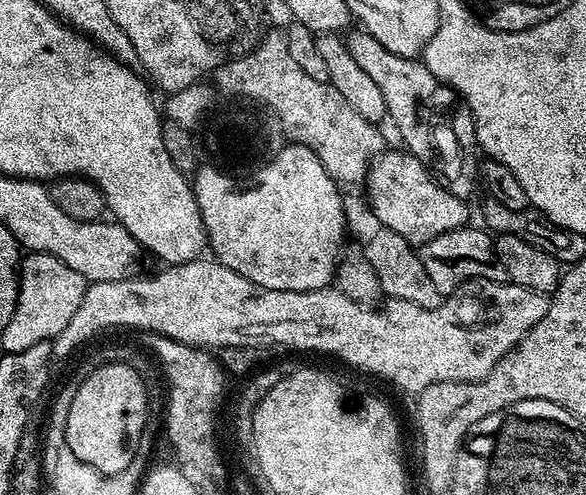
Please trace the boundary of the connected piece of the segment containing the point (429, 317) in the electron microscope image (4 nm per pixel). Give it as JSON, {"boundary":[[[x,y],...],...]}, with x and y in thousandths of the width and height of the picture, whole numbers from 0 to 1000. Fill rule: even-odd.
{"boundary":[[[369,523],[352,525],[323,527],[312,535],[283,535],[265,560],[230,556],[213,560],[203,568],[162,568],[148,574],[147,594],[137,612],[137,622],[130,628],[130,636],[123,636],[116,661],[109,661],[109,669],[102,669],[102,677],[94,681],[89,691],[90,719],[94,723],[113,721],[131,697],[143,695],[152,681],[164,679],[172,665],[201,665],[206,657],[215,665],[229,665],[227,669],[249,667],[276,673],[280,679],[287,679],[311,695],[350,701],[358,709],[377,709],[389,697],[437,697],[442,695],[444,685],[452,685],[456,691],[469,689],[474,697],[490,697],[495,705],[538,705],[543,713],[565,713],[567,719],[578,721],[580,727],[592,729],[594,735],[606,737],[608,743],[619,745],[625,754],[640,754],[642,760],[667,770],[679,786],[695,786],[701,798],[712,798],[730,780],[753,770],[824,770],[840,749],[840,741],[846,741],[846,733],[853,733],[853,725],[860,725],[860,717],[874,711],[882,701],[887,685],[894,685],[894,677],[901,677],[901,669],[908,661],[915,661],[915,653],[922,653],[922,644],[928,644],[928,636],[935,636],[935,620],[939,618],[939,600],[933,594],[901,588],[901,580],[872,576],[862,564],[834,568],[824,560],[804,560],[800,568],[792,570],[785,582],[775,586],[751,614],[735,624],[710,620],[710,612],[696,612],[689,604],[676,604],[674,600],[664,602],[657,610],[660,616],[647,614],[643,620],[633,620],[618,616],[614,610],[604,610],[601,602],[584,592],[575,580],[558,580],[539,588],[464,588],[416,564],[416,556],[396,547],[396,539],[382,539]]]}

